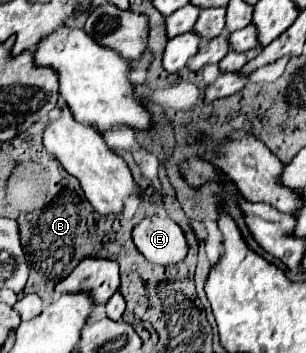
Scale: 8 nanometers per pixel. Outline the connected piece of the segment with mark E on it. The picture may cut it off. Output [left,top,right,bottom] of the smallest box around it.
[134,216,188,266]

